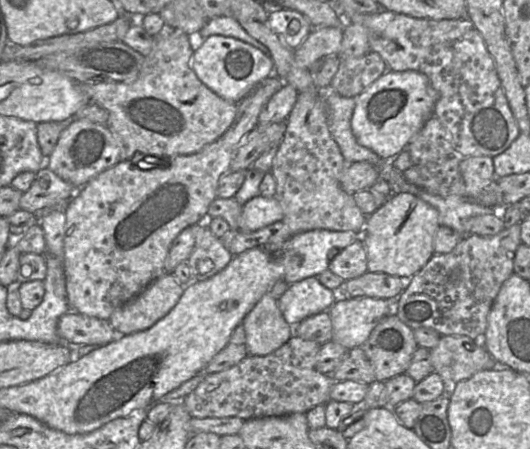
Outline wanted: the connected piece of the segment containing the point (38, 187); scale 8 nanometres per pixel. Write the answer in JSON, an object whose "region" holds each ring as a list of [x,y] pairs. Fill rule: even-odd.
{"region":[[[44,165],[36,179],[20,199],[20,209],[35,214],[67,204],[72,198],[72,184]]]}

